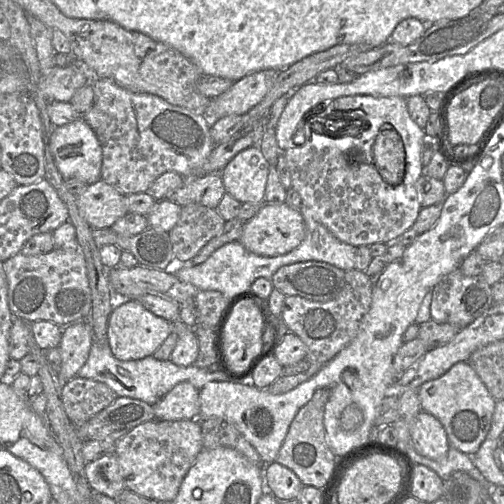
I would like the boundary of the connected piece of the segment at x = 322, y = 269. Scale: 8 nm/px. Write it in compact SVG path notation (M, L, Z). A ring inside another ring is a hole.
M322 261L297 262L280 267L272 276L273 287L286 296L329 301L344 285L345 271Z

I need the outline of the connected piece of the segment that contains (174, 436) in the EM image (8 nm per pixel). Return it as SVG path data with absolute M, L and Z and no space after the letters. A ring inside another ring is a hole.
M151 420L144 422L116 442L115 456L126 489L146 498L173 501L180 485L203 449L198 420Z

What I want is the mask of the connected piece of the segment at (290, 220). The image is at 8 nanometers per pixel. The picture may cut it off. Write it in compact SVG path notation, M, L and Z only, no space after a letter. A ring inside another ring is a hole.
M263 203L260 210L248 221L244 222L239 242L249 252L260 256L279 256L298 247L304 240L306 229L299 209L281 204Z

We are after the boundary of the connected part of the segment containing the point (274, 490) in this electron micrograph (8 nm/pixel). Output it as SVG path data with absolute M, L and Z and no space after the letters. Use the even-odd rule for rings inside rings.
M278 462L264 468L265 487L278 501L298 499L304 487L297 475Z

